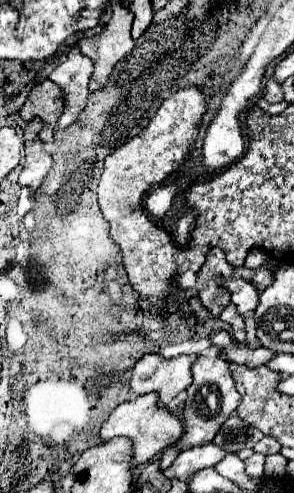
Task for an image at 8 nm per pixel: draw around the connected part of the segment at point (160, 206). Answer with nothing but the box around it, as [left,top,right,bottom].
[144,181,176,219]

